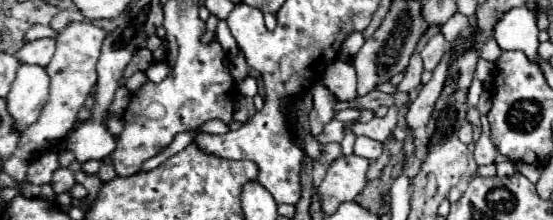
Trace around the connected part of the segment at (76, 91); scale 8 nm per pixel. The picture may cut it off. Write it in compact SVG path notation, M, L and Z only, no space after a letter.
M76 22L58 34L56 54L52 62L46 66L46 70L50 72L48 104L44 106L36 126L28 126L22 132L18 142L18 148L22 152L40 154L48 150L48 144L52 140L64 138L74 128L78 120L78 110L86 104L86 98L90 96L90 90L96 84L96 62L98 62L98 52L104 38L106 38L106 32L102 28L86 22Z

